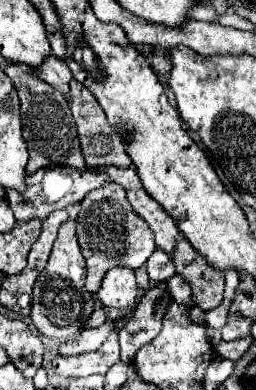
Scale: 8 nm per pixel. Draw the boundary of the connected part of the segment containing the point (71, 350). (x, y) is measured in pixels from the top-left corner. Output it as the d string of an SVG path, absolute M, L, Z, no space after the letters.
M105 321L97 329L83 329L83 333L79 333L77 339L62 343L59 353L62 356L76 356L85 351L99 349L99 345L105 341L105 337L109 337L109 333L111 333L111 321Z

